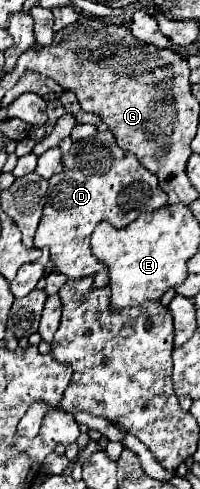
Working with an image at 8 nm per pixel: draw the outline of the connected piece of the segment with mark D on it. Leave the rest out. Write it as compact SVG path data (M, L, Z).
M97 133L91 139L73 143L63 163L63 171L49 179L47 205L33 237L33 247L49 247L51 263L57 273L69 279L91 277L105 269L101 263L95 263L91 255L91 233L95 227L101 221L113 227L125 227L141 213L167 205L167 195L159 187L157 175L145 169L133 153L123 151L109 133Z

